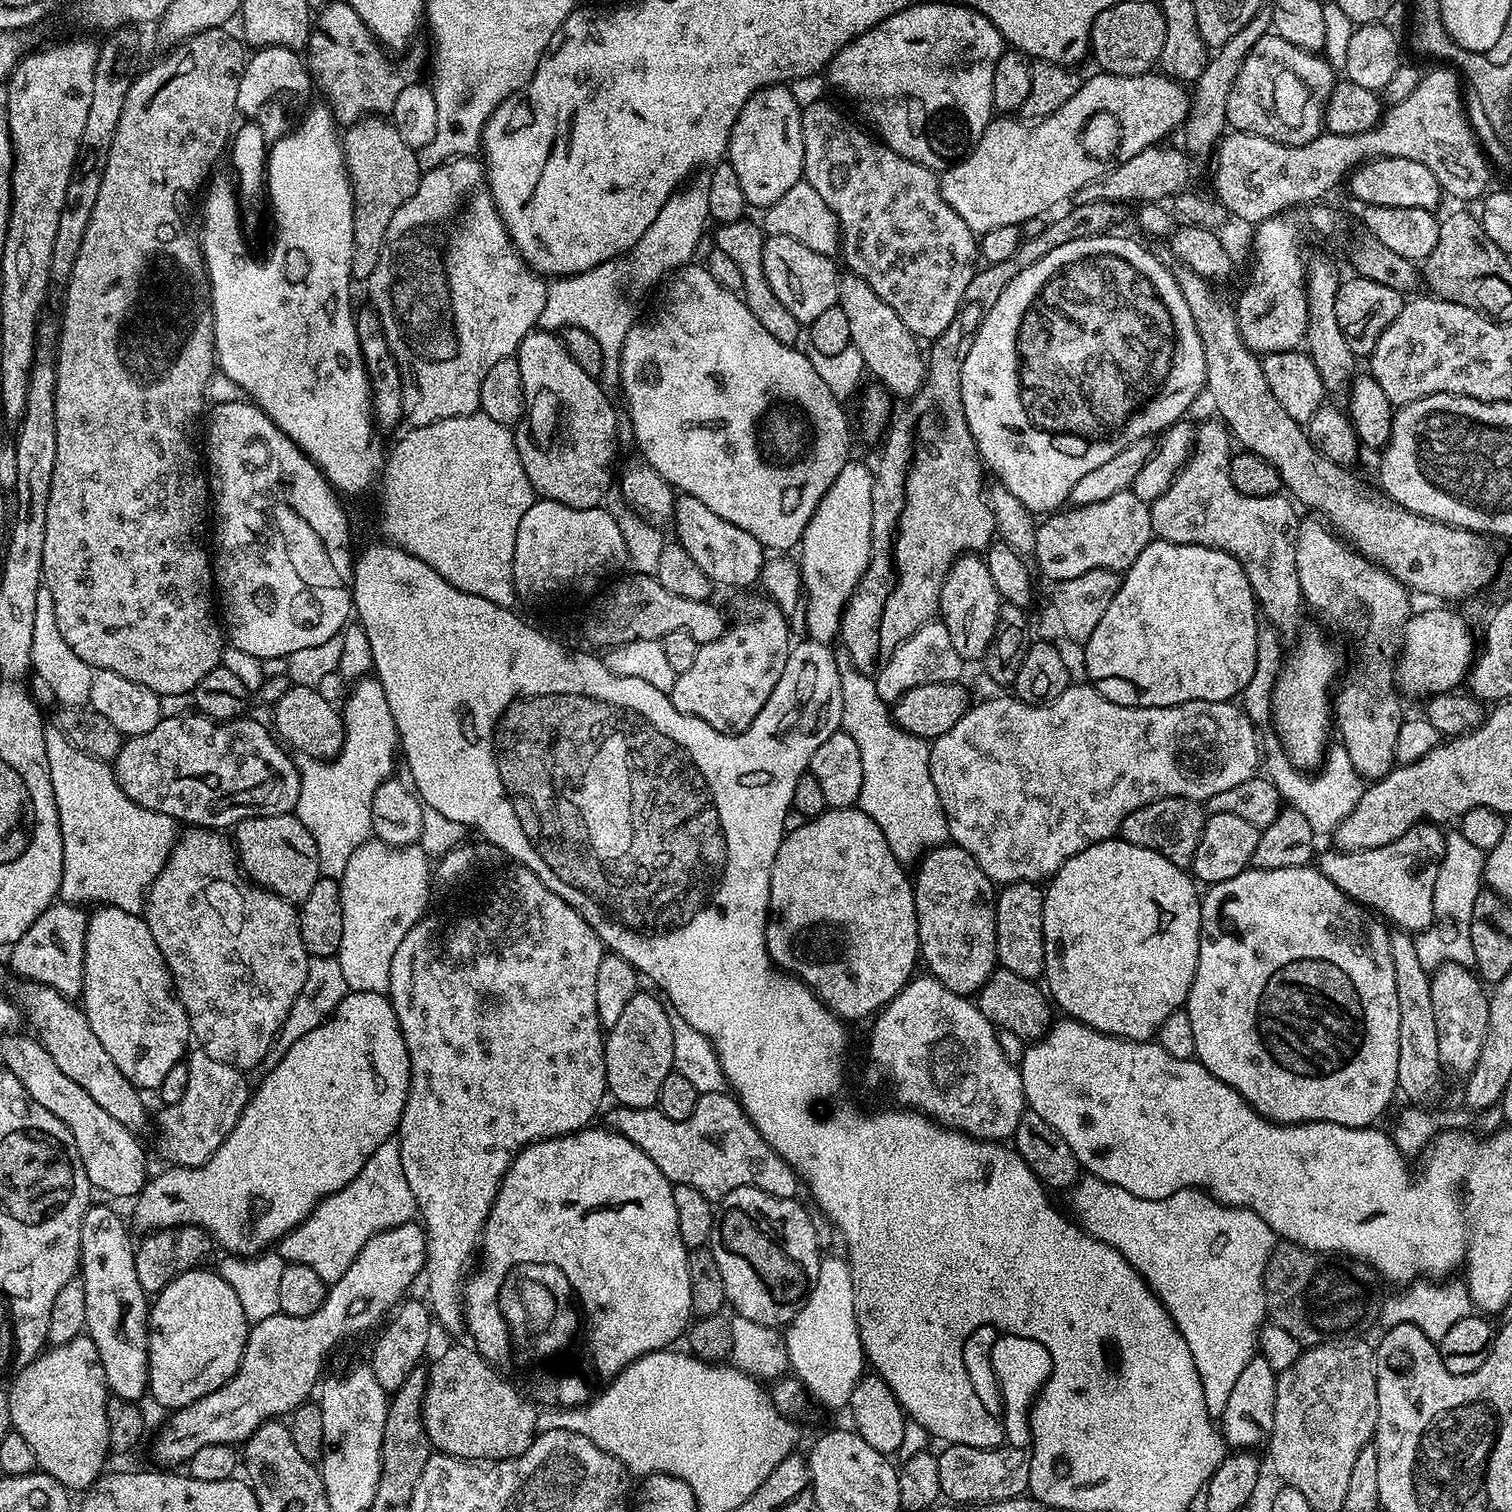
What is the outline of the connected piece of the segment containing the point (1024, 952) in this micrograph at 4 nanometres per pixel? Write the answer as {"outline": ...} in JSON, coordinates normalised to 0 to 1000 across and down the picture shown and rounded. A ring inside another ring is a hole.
{"outline":[[[677,582],[673,585],[665,585],[659,594],[659,634],[661,640],[668,642],[679,648],[687,649],[690,644],[692,626],[689,618],[689,602],[690,601],[690,587],[687,584]]]}

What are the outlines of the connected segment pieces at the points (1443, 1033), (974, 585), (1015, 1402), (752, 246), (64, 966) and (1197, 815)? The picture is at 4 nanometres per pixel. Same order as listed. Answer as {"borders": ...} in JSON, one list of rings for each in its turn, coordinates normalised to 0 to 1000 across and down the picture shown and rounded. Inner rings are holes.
{"borders":[[[[956,636],[946,644],[946,663],[948,664],[948,679],[951,679],[951,697],[952,703],[956,707],[964,709],[966,713],[970,712],[978,702],[978,697],[980,697],[980,689],[984,681],[984,659],[982,651],[976,645],[966,638]]],[[[638,366],[633,369],[624,383],[622,394],[621,409],[631,425],[631,430],[636,436],[642,438],[650,436],[651,430],[657,422],[657,414],[660,414],[660,403],[663,399],[661,390],[653,377],[653,372],[646,366]]],[[[665,882],[661,883],[656,890],[655,899],[663,923],[665,954],[669,958],[681,958],[684,954],[682,935],[685,929],[684,925],[687,920],[688,921],[692,917],[693,912],[696,909],[696,899],[694,898],[694,894],[692,890],[683,886]]],[[[493,144],[477,148],[474,152],[472,163],[478,165],[478,168],[481,168],[488,175],[488,179],[491,179],[489,193],[496,208],[499,208],[499,210],[501,210],[501,213],[504,213],[504,216],[507,216],[507,218],[509,218],[509,221],[515,224],[515,226],[528,228],[530,227],[528,225],[530,225],[530,215],[528,210],[525,210],[525,208],[522,208],[522,205],[520,205],[520,202],[517,202],[517,200],[515,200],[515,196],[512,195],[512,191],[507,184],[507,179],[504,176],[504,165],[507,158],[505,150],[501,146],[499,148],[497,144]]],[[[40,597],[35,597],[34,601],[30,602],[27,606],[12,620],[12,623],[7,625],[8,638],[7,640],[9,644],[11,643],[17,649],[22,651],[30,651],[36,655],[40,656],[42,659],[50,660],[56,655],[56,621],[58,614],[59,604],[55,600],[50,598],[44,598]]],[[[778,526],[769,528],[750,536],[750,538],[745,538],[739,553],[740,555],[747,557],[750,560],[763,562],[769,565],[769,567],[774,567],[776,573],[786,575],[788,573],[790,562],[792,562],[794,550],[796,548],[797,542],[797,535],[792,530]]]]}

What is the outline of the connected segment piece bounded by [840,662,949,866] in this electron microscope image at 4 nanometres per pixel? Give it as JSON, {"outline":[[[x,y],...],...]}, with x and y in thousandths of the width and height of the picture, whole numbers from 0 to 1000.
{"outline":[[[562,438],[556,443],[557,451],[557,478],[556,482],[567,493],[567,499],[570,499],[570,522],[567,534],[578,544],[581,544],[581,549],[586,552],[586,557],[595,571],[603,573],[614,561],[620,561],[628,555],[626,538],[623,536],[623,530],[620,528],[620,522],[618,522],[618,515],[615,515],[615,492],[601,484],[597,484],[593,479],[588,466],[583,462],[579,456],[579,449],[575,445],[568,444]]]}

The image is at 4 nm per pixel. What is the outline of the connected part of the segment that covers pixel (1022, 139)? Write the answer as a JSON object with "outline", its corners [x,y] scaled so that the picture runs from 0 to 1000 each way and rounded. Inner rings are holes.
{"outline":[[[726,47],[724,50],[721,51],[720,53],[719,51],[710,62],[710,65],[708,65],[708,67],[705,67],[705,70],[700,72],[696,77],[692,77],[686,79],[685,81],[675,81],[672,78],[656,79],[652,83],[649,91],[646,95],[646,97],[637,106],[633,106],[630,110],[624,112],[622,116],[623,131],[626,131],[626,134],[631,139],[631,142],[634,142],[636,144],[636,147],[639,147],[639,149],[642,149],[643,153],[650,155],[655,152],[660,152],[660,149],[674,149],[679,147],[680,144],[684,144],[685,143],[690,144],[691,142],[693,142],[693,140],[698,135],[701,135],[703,132],[708,133],[711,130],[712,127],[716,126],[716,123],[718,123],[728,116],[731,116],[735,111],[742,110],[742,107],[747,107],[747,104],[750,104],[750,102],[767,96],[769,93],[767,93],[769,90],[772,89],[777,85],[778,87],[783,80],[786,79],[786,59],[781,54],[775,52],[774,50],[765,49],[764,47],[759,48],[755,50],[743,50],[742,49],[734,49],[733,48],[728,47]]]}

